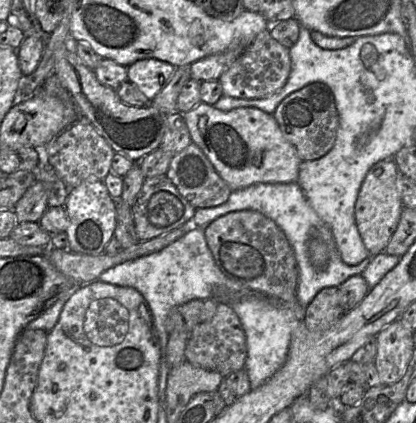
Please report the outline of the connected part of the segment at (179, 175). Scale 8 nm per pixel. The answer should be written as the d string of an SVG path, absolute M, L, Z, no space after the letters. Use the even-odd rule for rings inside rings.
M193 142L172 158L166 176L195 208L219 206L232 192L208 157Z

